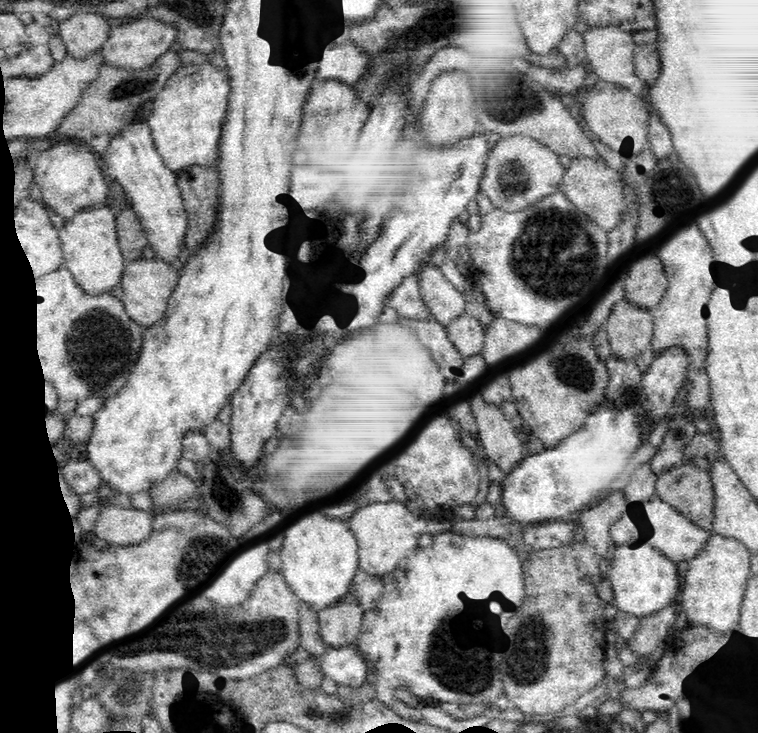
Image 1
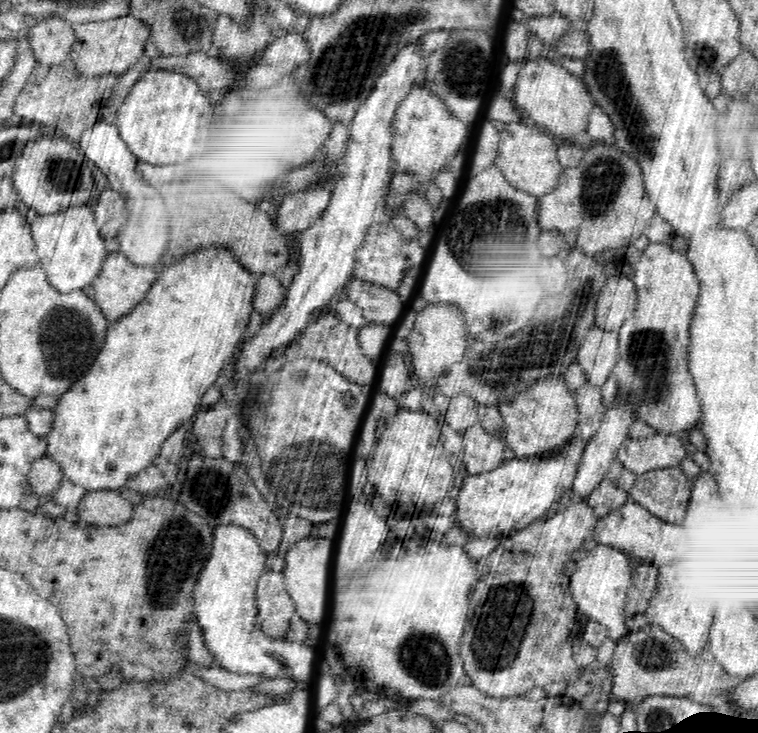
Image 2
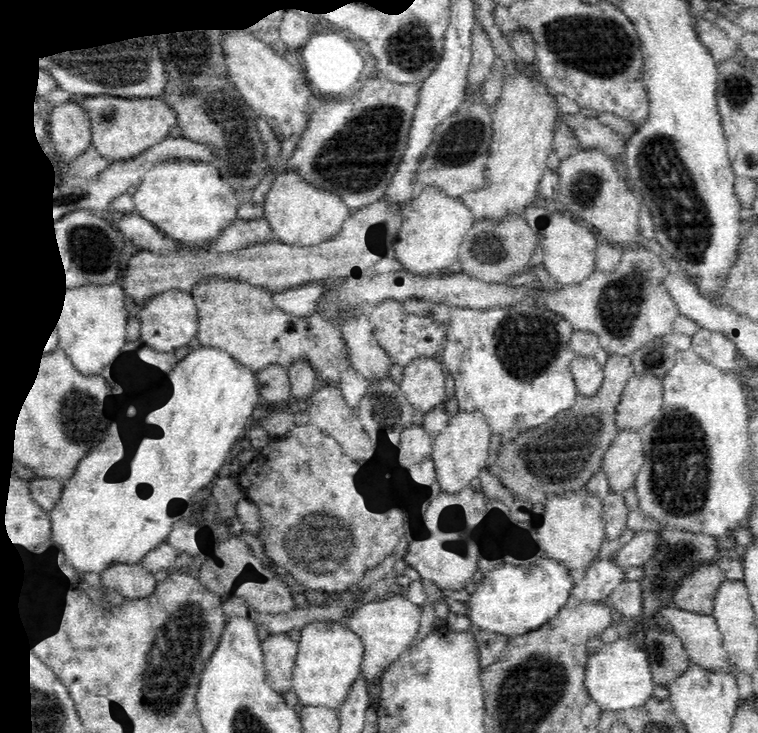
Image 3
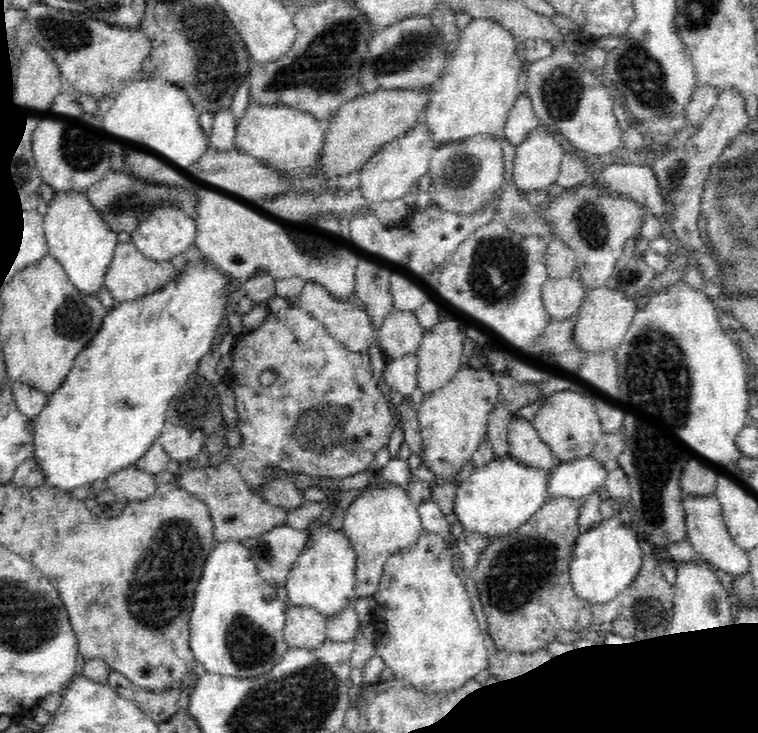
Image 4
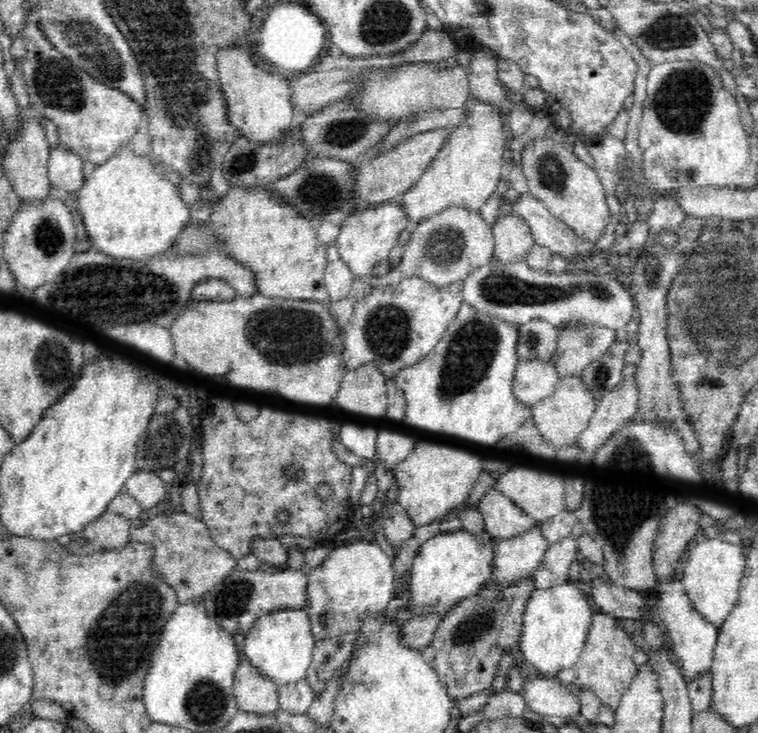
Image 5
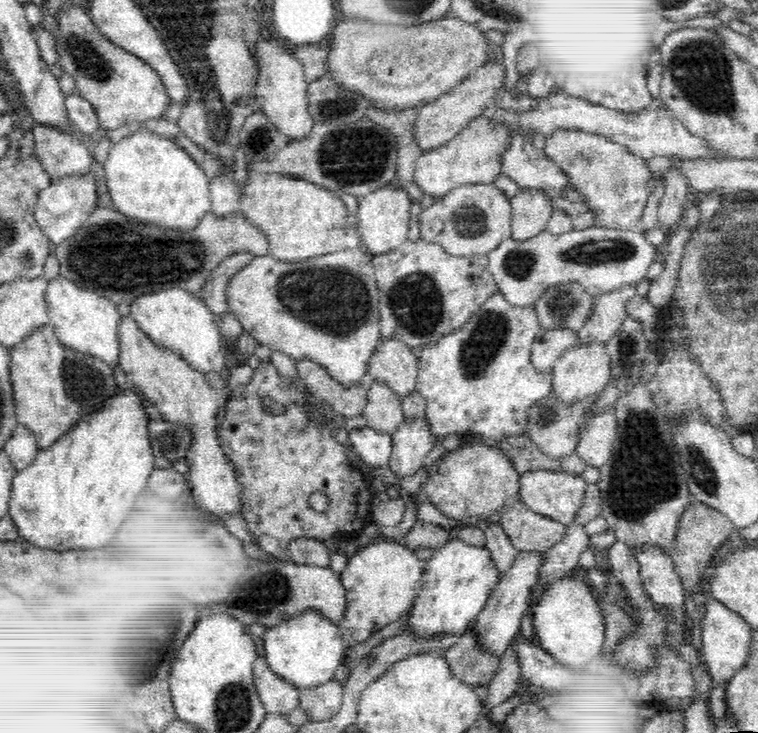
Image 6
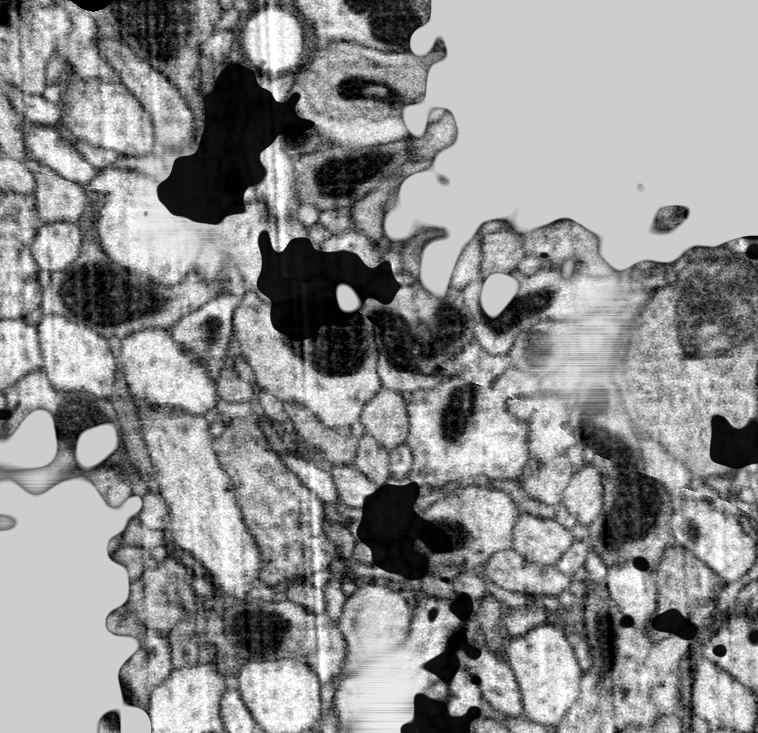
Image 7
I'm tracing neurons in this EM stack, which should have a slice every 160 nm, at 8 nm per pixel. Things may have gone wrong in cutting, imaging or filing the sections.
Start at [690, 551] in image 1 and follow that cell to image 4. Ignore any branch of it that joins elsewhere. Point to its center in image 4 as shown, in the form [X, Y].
[706, 528]

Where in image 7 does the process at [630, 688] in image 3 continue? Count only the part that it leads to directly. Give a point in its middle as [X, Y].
[544, 663]

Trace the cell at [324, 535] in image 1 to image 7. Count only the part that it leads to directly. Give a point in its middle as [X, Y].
[286, 697]

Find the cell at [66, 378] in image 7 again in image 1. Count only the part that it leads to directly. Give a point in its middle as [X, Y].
[90, 249]

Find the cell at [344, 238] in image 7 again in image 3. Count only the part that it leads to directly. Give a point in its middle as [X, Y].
[429, 239]

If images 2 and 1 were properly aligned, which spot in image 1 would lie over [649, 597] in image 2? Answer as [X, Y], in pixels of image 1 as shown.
[685, 608]

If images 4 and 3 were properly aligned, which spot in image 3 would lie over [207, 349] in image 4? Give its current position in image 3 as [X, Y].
[220, 461]

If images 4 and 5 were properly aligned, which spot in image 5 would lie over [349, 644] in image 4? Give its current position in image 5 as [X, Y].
[305, 692]

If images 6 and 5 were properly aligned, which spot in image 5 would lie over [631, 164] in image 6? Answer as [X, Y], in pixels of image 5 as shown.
[610, 211]

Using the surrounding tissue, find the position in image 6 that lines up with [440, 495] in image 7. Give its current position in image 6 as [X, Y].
[454, 461]

